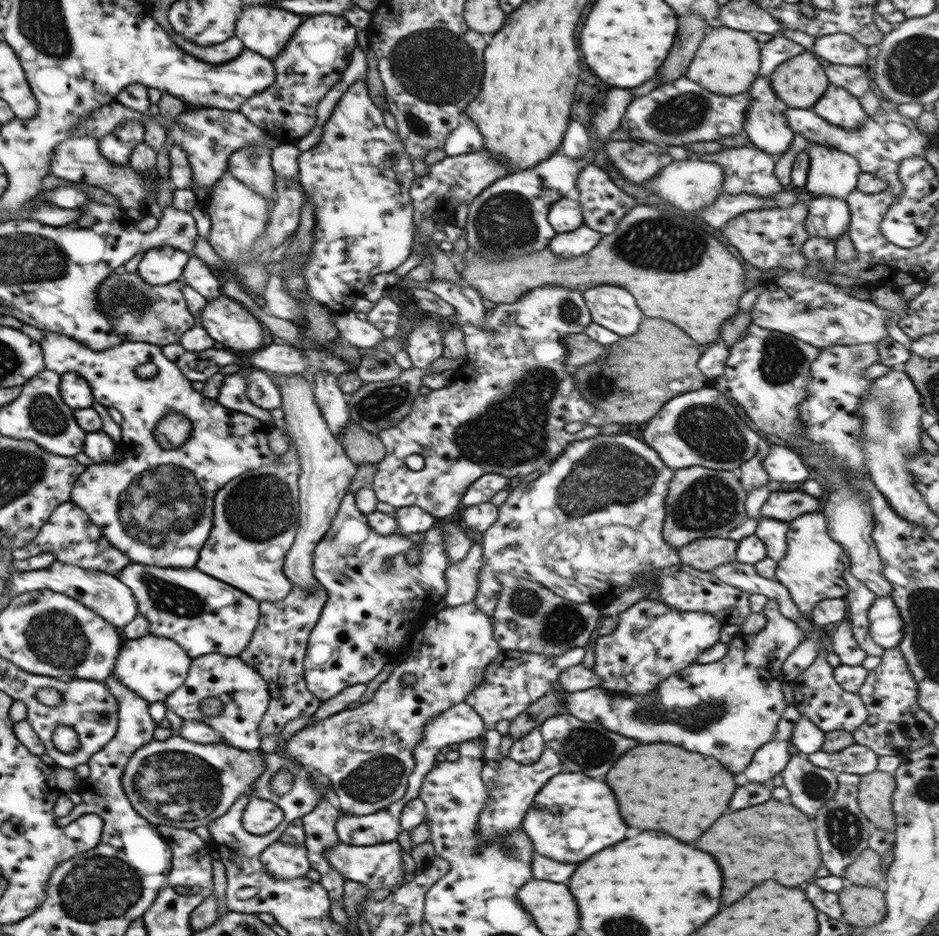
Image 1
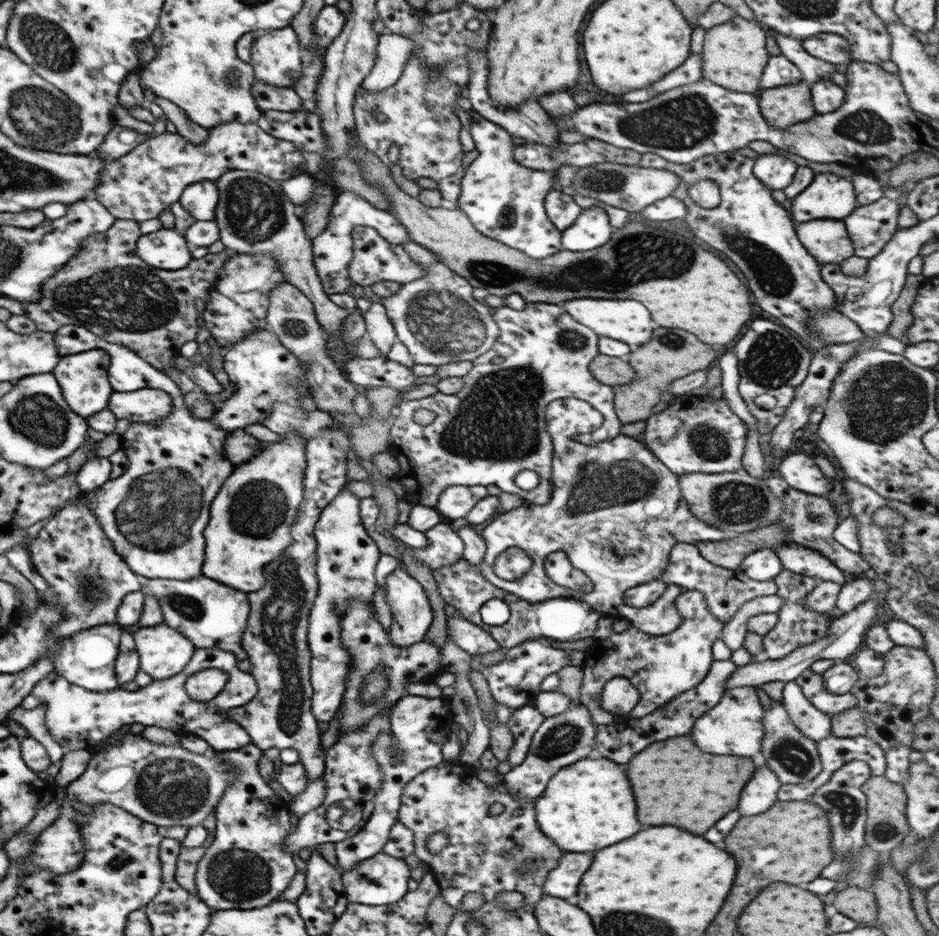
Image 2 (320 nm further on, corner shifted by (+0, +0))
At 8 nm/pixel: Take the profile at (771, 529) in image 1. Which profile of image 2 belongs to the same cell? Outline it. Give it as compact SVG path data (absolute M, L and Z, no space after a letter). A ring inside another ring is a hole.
M778 545L774 553L778 556L782 567L789 572L810 577L818 582L828 581L843 584L846 581L844 571L839 570L828 558L821 553L801 545Z

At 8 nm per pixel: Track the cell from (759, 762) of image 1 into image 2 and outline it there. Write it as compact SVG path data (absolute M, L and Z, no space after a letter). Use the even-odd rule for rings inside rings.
M757 760L759 768L751 776L751 780L745 784L737 810L743 816L765 812L775 802L775 792L779 790L777 777L766 768L762 761Z

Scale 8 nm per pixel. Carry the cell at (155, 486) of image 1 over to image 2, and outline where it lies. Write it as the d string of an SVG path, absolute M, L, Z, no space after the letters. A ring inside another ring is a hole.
M72 324L60 326L53 332L53 336L60 357L97 348L107 351L110 358L107 376L113 391L129 392L152 388L161 389L171 397L173 406L170 415L163 416L155 423L130 423L120 434L123 438L121 449L125 450L128 462L125 472L115 480L108 479L99 489L91 490L91 493L80 494L80 497L89 502L85 507L91 510L97 524L113 543L114 551L139 578L143 576L145 579L190 580L200 576L204 542L202 533L209 518L209 503L235 467L225 459L223 453L223 439L228 432L210 419L193 418L183 404L183 395L177 385L161 370L147 364L146 360L138 357L126 346L105 342L86 328Z

